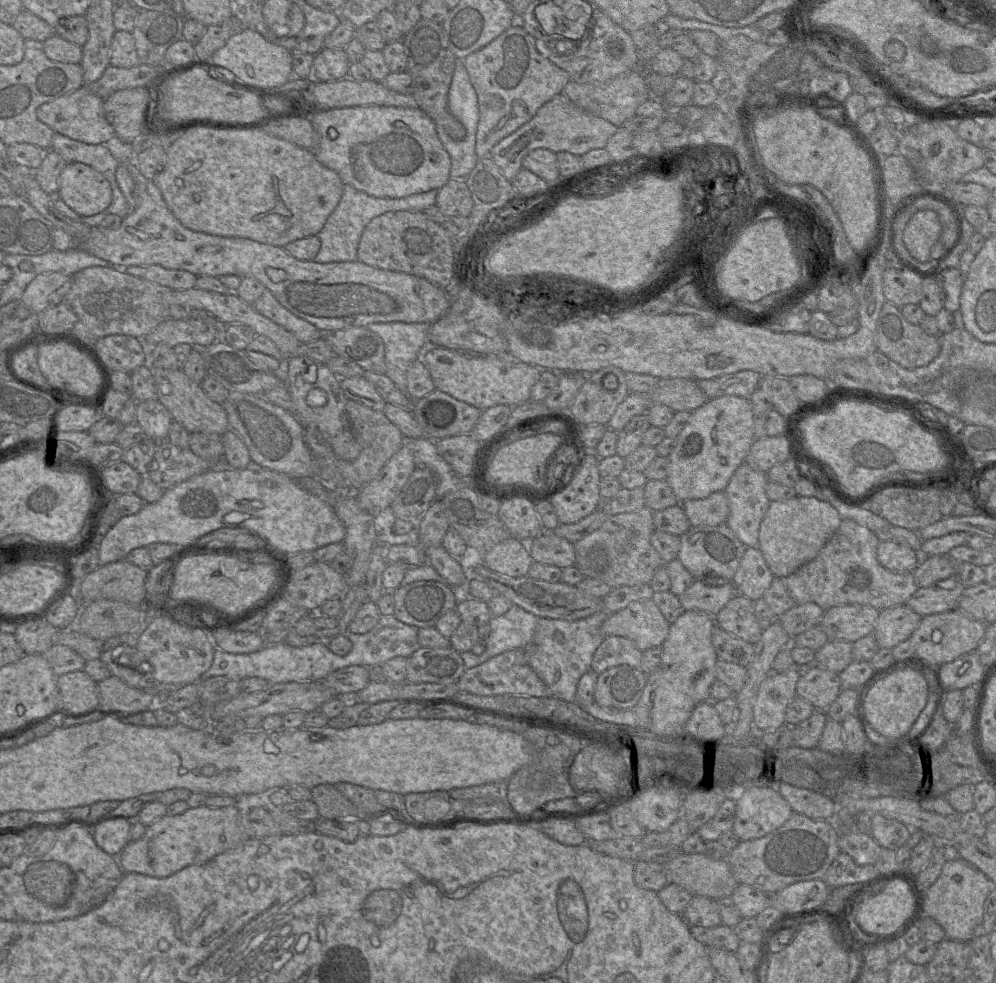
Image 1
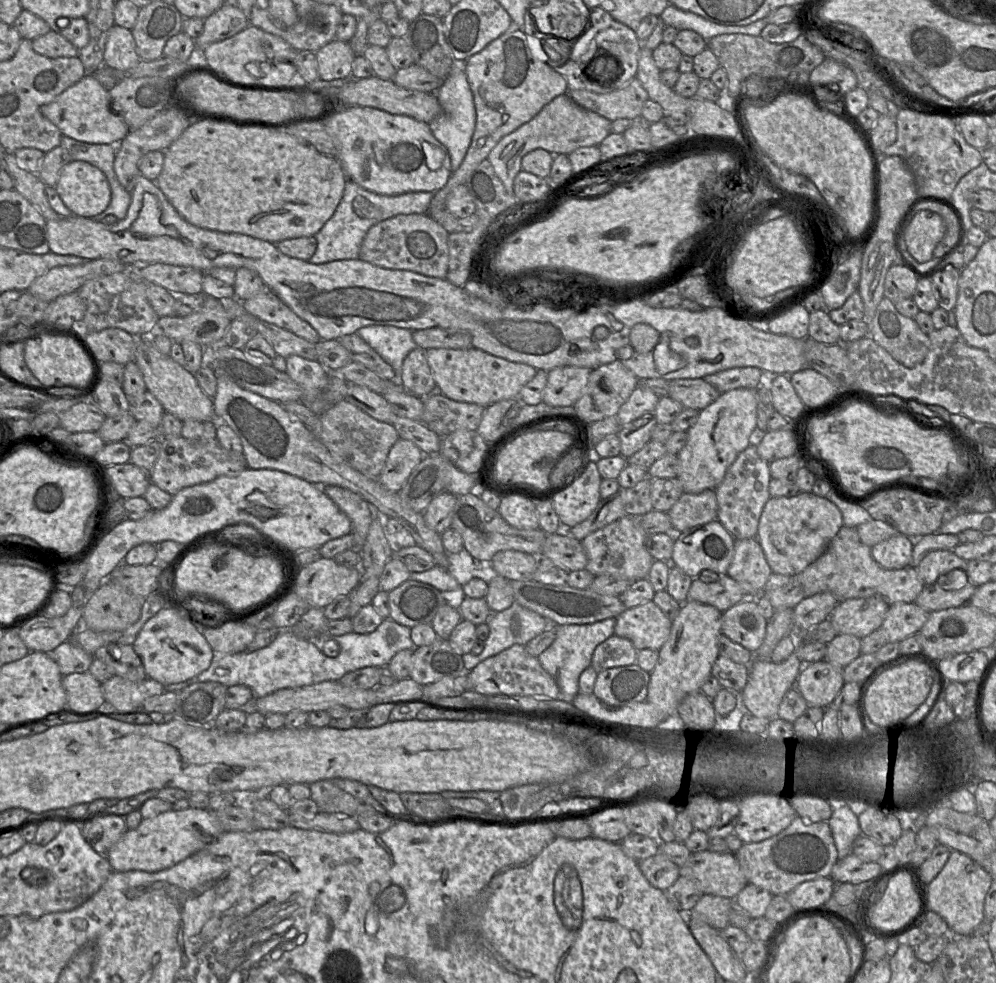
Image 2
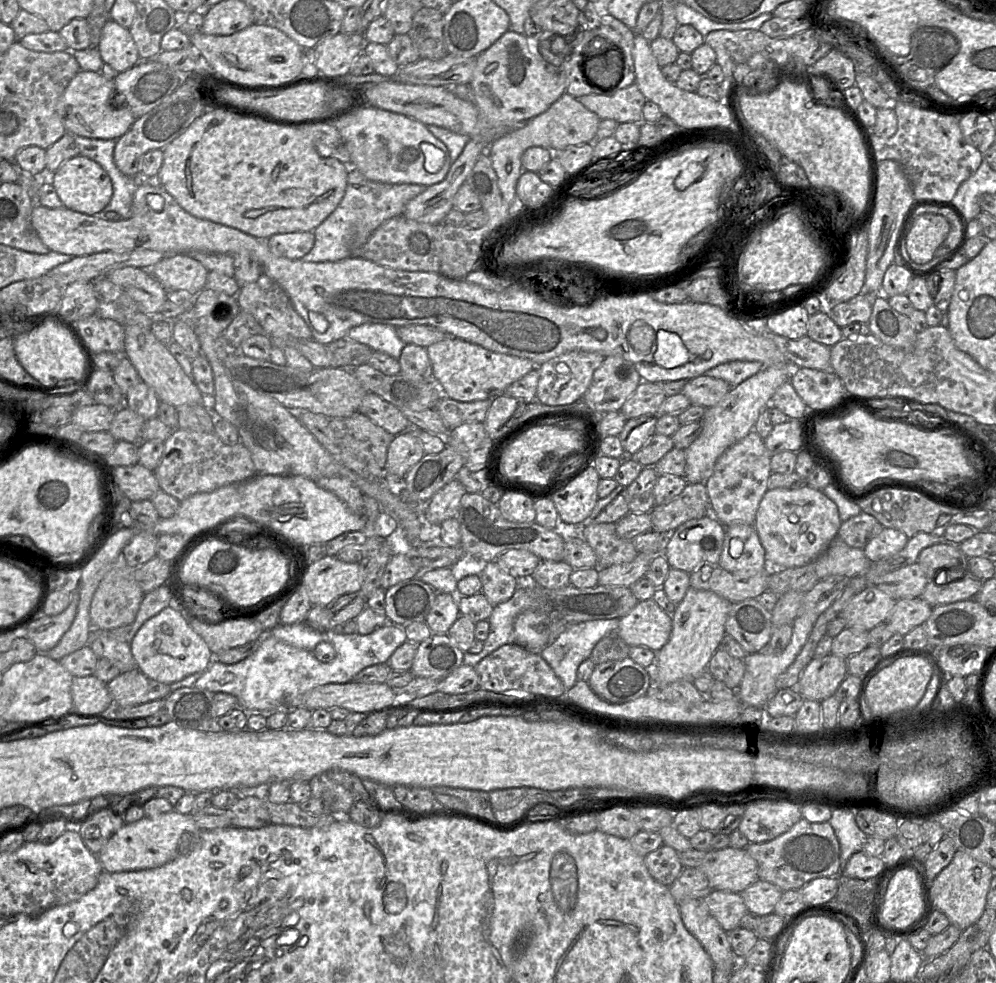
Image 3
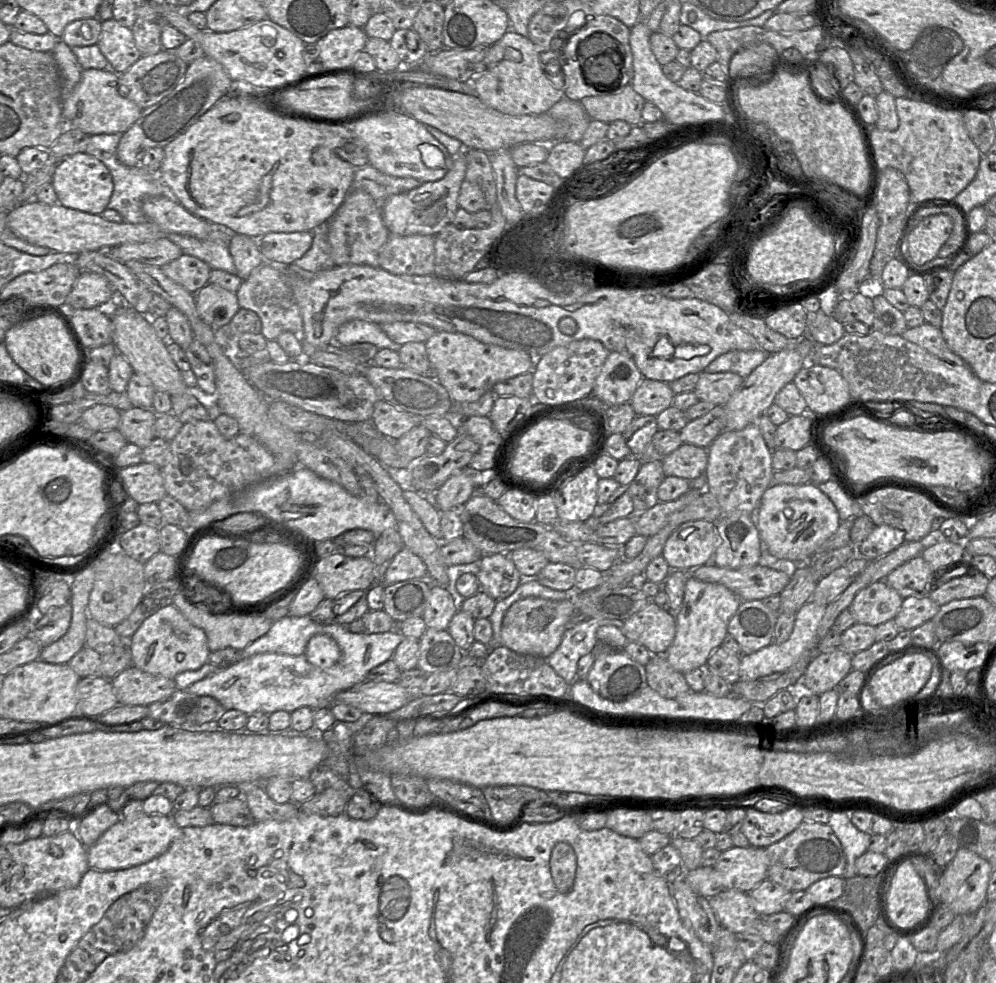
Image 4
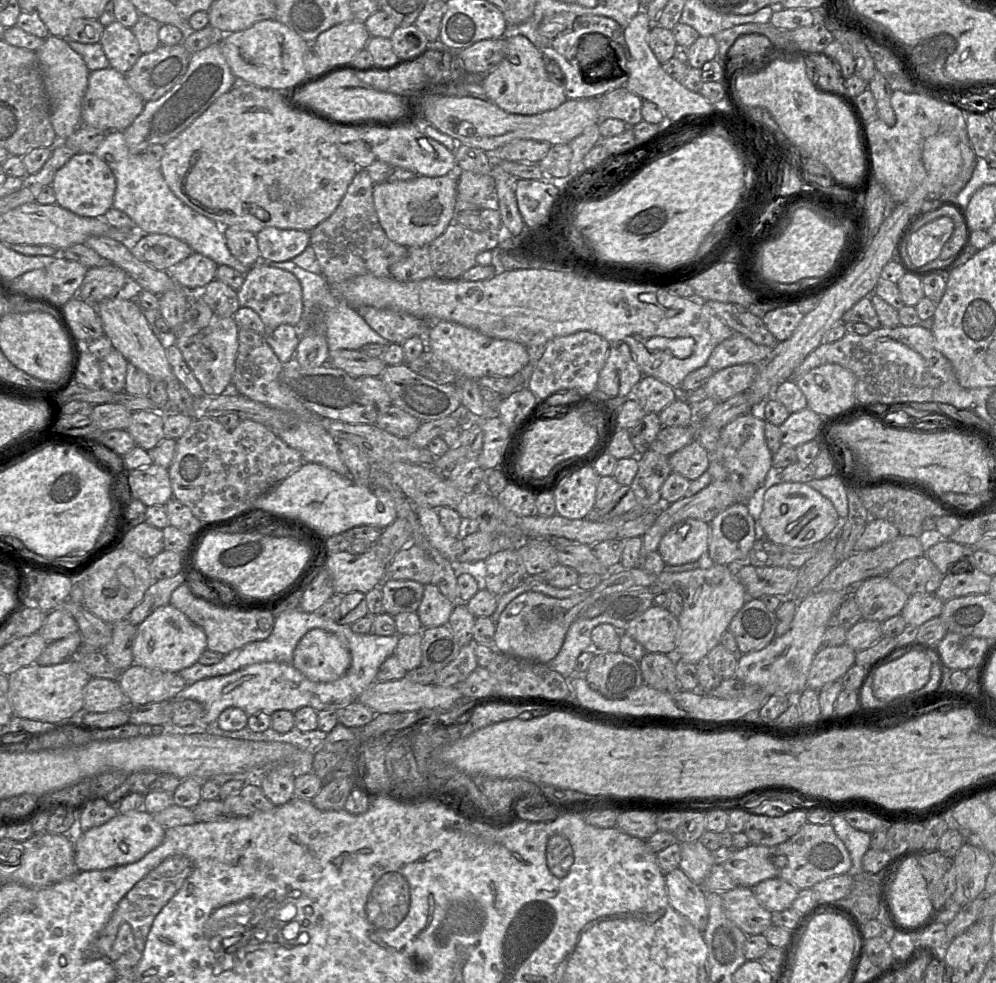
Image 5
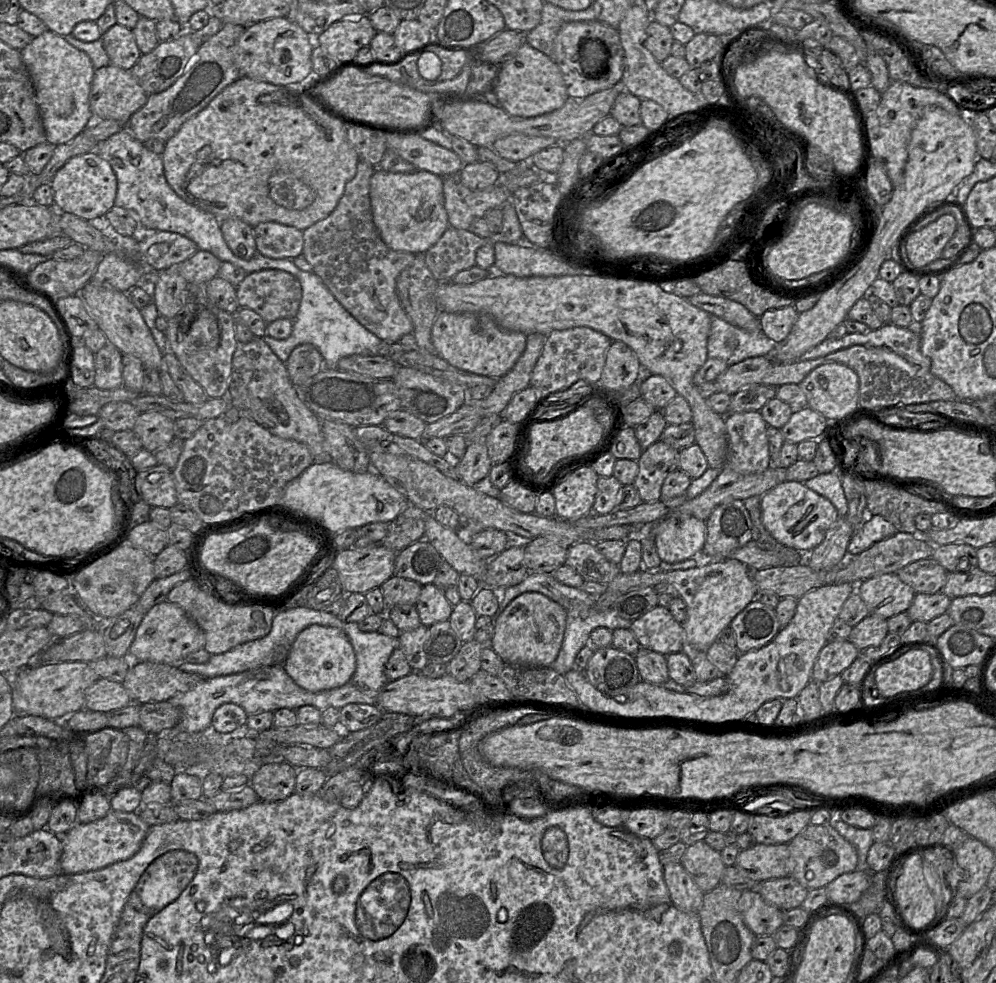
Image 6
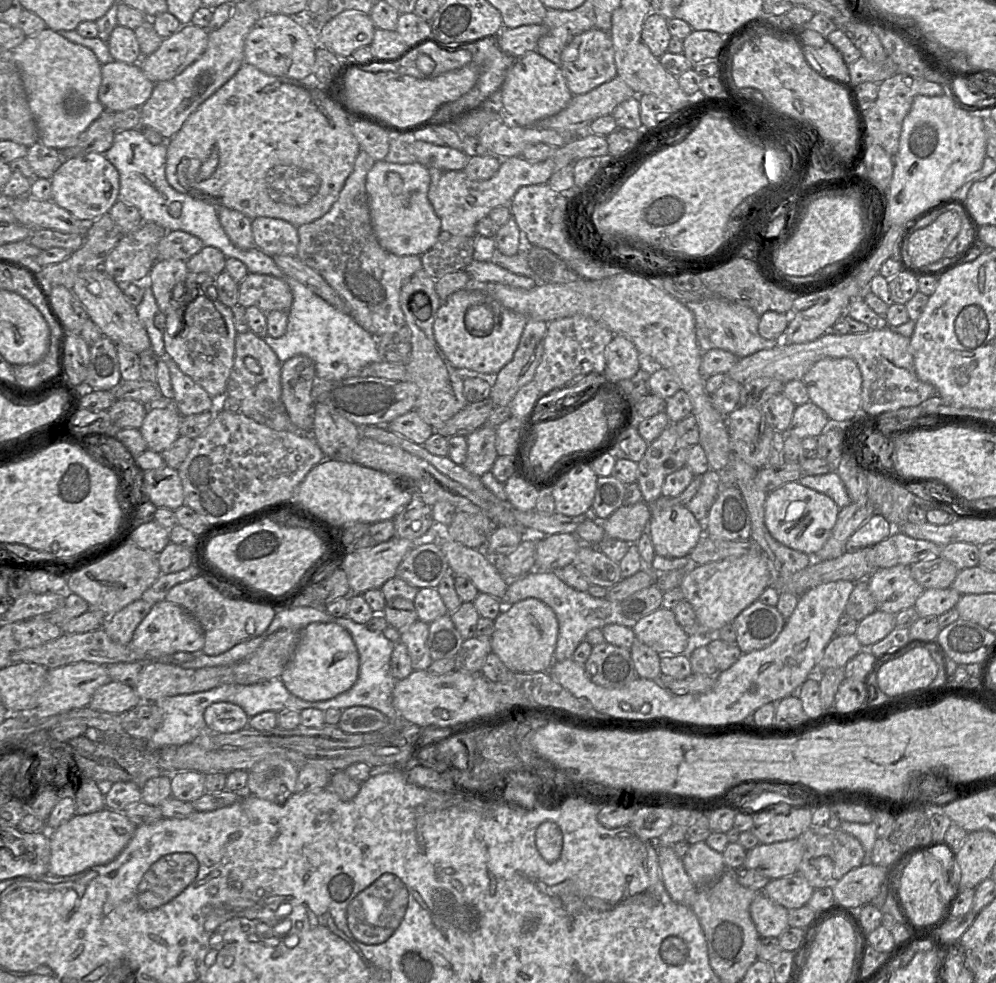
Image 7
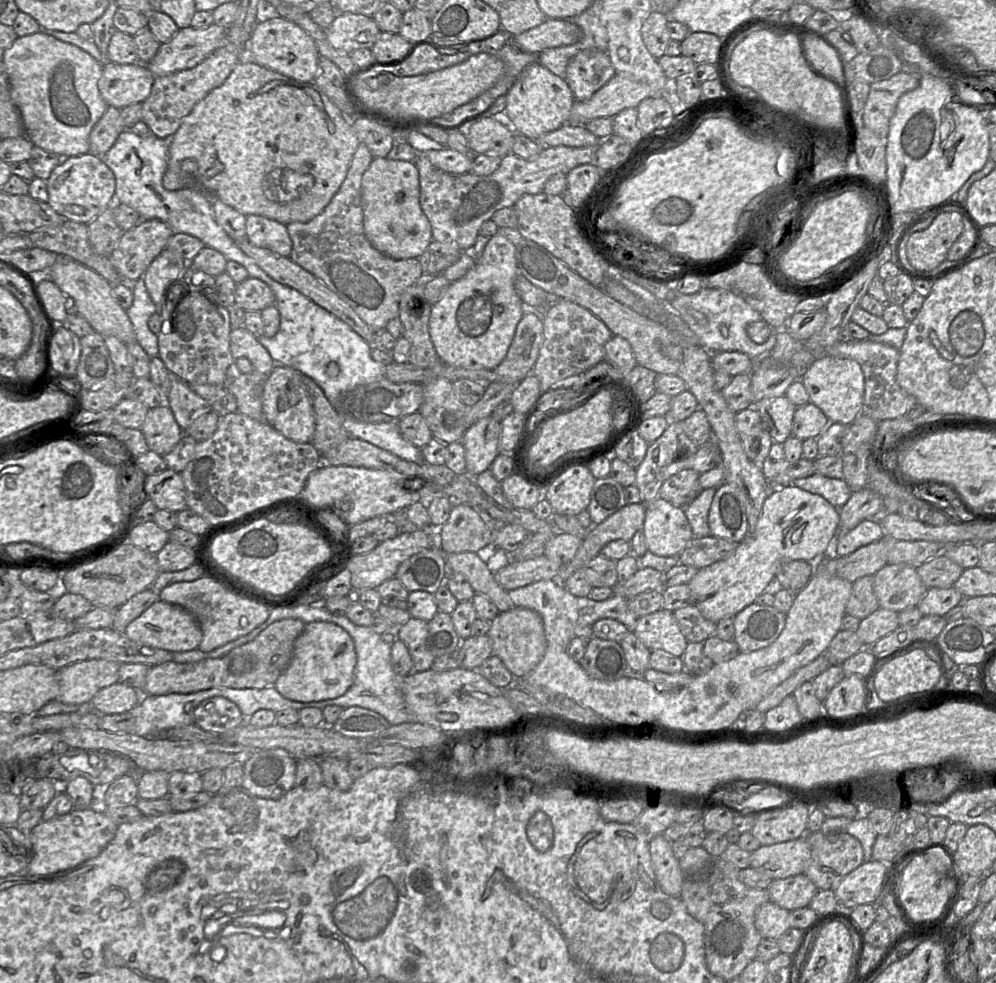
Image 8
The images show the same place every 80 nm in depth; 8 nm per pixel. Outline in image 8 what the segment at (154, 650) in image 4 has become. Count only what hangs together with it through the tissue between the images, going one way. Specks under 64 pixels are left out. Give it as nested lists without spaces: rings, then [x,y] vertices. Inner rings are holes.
[[[159,599],[131,621],[125,635],[138,643],[171,652],[190,651],[199,647],[203,633],[197,619],[186,609]]]

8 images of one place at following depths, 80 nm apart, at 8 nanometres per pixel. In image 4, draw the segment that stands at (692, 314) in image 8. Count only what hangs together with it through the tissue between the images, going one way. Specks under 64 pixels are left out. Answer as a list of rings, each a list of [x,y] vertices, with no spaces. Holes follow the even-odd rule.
[[[731,350],[715,358],[704,371],[709,373],[734,372],[746,378],[761,365],[769,353],[759,350]]]

